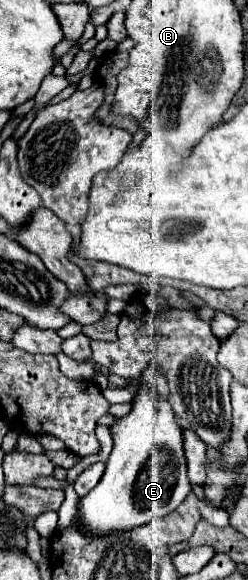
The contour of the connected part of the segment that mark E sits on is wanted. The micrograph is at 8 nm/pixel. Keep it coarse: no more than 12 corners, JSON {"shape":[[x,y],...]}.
{"shape":[[150,363],[110,425],[86,533],[166,517],[192,491],[184,427]]}

